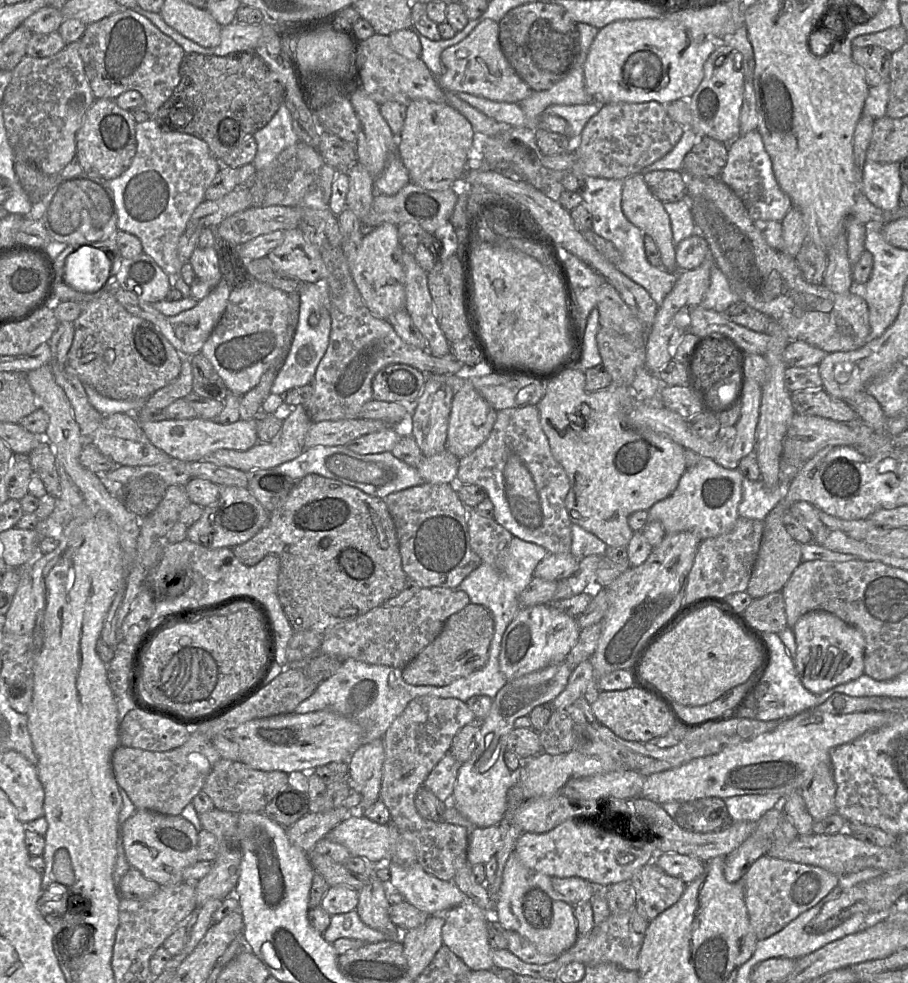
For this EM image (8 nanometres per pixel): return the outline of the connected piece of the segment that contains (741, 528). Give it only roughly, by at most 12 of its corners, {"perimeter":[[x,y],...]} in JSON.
{"perimeter":[[764,521],[700,542],[680,610],[746,592]]}

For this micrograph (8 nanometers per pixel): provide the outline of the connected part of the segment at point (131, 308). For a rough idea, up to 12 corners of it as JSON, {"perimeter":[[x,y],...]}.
{"perimeter":[[222,281],[172,317],[115,283],[108,291],[151,322],[184,358],[200,353],[225,312]]}

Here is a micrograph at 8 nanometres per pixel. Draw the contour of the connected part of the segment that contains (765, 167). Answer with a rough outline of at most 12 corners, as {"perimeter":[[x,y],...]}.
{"perimeter":[[758,129],[727,148],[720,179],[754,220],[792,207]]}

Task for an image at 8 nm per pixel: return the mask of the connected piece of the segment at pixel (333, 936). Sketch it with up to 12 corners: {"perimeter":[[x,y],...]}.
{"perimeter":[[355,910],[332,915],[322,937],[377,943],[387,939]]}

